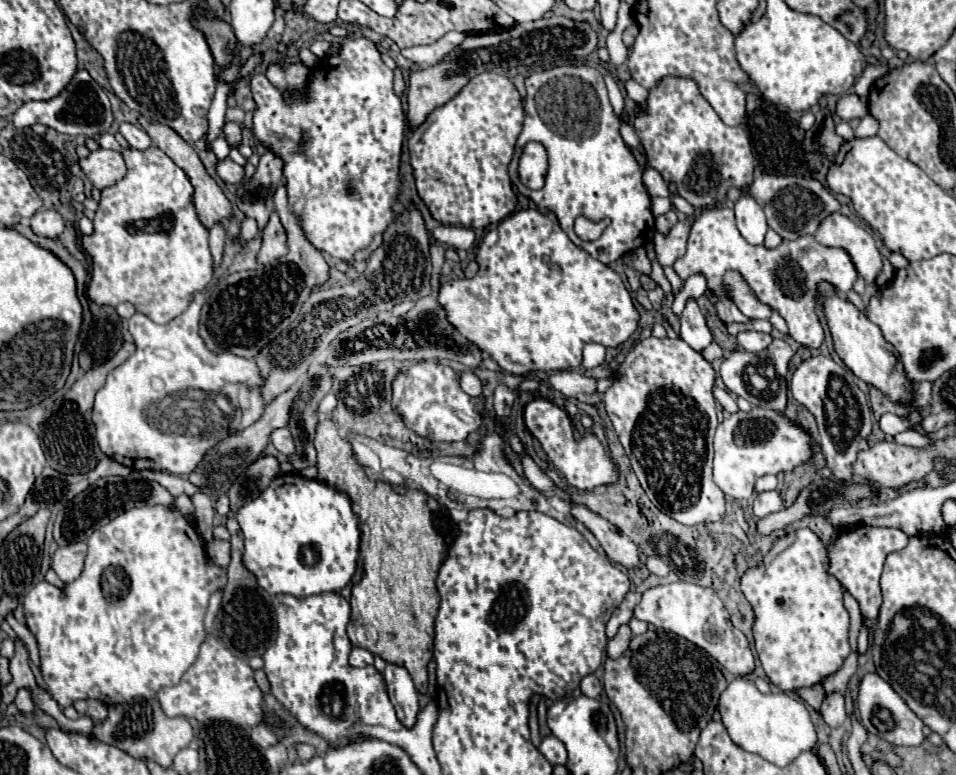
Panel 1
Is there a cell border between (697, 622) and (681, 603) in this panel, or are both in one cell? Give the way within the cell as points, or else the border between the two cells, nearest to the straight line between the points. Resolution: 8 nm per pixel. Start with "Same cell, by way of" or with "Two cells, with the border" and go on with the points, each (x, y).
Same cell, by way of (688, 624)

